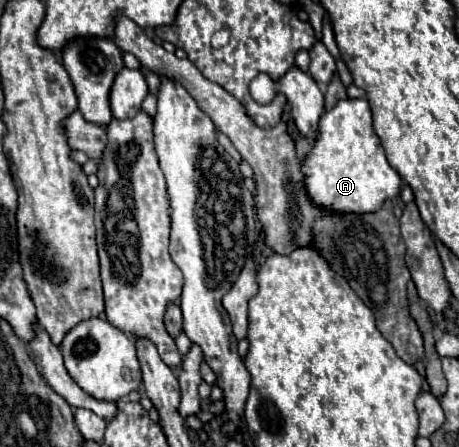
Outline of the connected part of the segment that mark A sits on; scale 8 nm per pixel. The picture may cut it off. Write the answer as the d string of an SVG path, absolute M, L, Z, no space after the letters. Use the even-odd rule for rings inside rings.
M365 98L341 100L319 120L319 130L301 162L307 198L333 214L365 214L381 210L387 198L401 190L401 176L385 158L385 150L373 130L371 110Z

